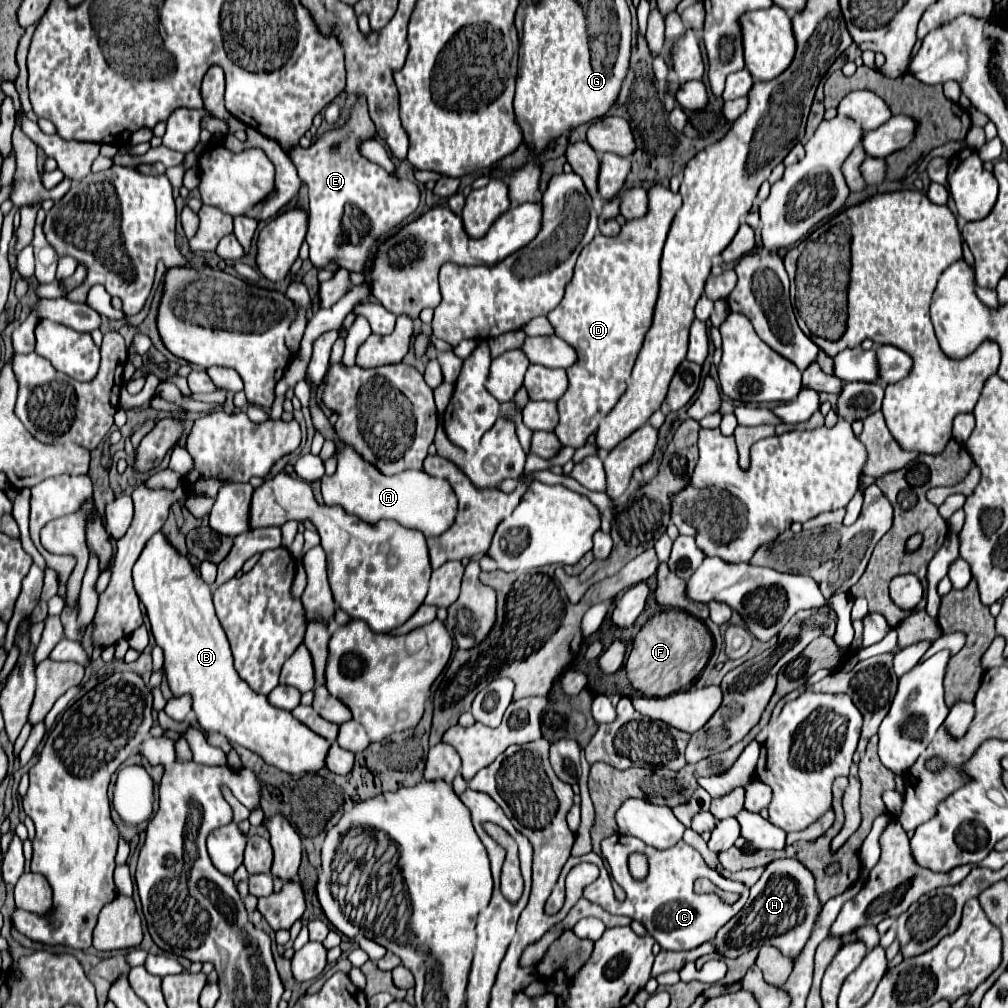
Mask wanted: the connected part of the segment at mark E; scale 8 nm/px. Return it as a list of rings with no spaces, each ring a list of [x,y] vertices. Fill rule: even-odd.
[[[358,95],[342,127],[326,131],[308,149],[296,147],[290,153],[300,179],[308,185],[310,227],[306,241],[310,245],[310,261],[318,269],[334,261],[338,267],[364,273],[378,239],[392,235],[418,207],[420,189],[414,181],[392,177],[380,165],[360,155],[360,145],[374,137],[376,127],[368,115],[366,99]]]

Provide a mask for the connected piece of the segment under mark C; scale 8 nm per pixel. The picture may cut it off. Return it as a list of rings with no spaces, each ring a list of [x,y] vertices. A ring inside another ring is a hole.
[[[614,833],[614,835],[610,835],[608,839],[602,841],[602,855],[588,853],[588,855],[582,855],[582,857],[570,857],[568,859],[566,867],[562,869],[562,875],[560,875],[558,883],[554,885],[554,889],[552,889],[552,893],[546,901],[548,915],[556,913],[562,907],[562,903],[564,903],[564,877],[574,865],[578,865],[582,861],[594,863],[600,869],[600,877],[584,889],[584,897],[592,903],[598,903],[600,907],[604,907],[612,915],[626,915],[630,919],[640,921],[646,927],[648,935],[652,935],[660,943],[660,947],[668,949],[668,951],[686,951],[686,949],[694,949],[694,947],[710,941],[710,937],[714,937],[716,931],[724,923],[728,923],[736,913],[742,911],[742,907],[748,899],[746,895],[742,895],[734,905],[726,905],[716,895],[696,895],[692,891],[692,883],[698,877],[706,877],[714,883],[714,871],[710,867],[706,867],[700,853],[696,849],[692,849],[690,845],[686,845],[684,841],[676,843],[670,849],[658,851],[654,847],[644,845],[640,839]],[[630,853],[644,853],[646,859],[648,859],[648,875],[642,881],[634,879],[628,871]],[[604,861],[608,861],[608,865],[610,865],[612,879],[626,891],[626,901],[622,901],[622,903],[616,901],[616,897],[614,897],[614,891],[612,891],[612,885],[610,885],[610,875],[604,867]]]

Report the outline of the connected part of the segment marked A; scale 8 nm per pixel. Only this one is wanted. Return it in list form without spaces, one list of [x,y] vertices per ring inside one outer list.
[[[346,445],[338,449],[336,473],[332,477],[322,477],[322,497],[326,505],[338,505],[346,513],[352,513],[366,523],[392,519],[404,527],[422,531],[426,537],[444,533],[452,525],[458,507],[458,499],[448,481],[434,479],[424,471],[402,471],[386,477]]]

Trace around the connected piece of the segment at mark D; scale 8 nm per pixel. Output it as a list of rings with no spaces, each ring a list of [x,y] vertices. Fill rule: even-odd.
[[[652,185],[648,189],[646,217],[626,221],[616,237],[596,235],[582,249],[564,299],[546,315],[554,327],[554,335],[578,353],[578,361],[566,369],[568,389],[556,401],[560,421],[554,433],[564,447],[584,447],[588,435],[596,433],[600,421],[626,391],[636,355],[652,325],[662,247],[680,205],[680,193],[672,193],[664,185]]]

